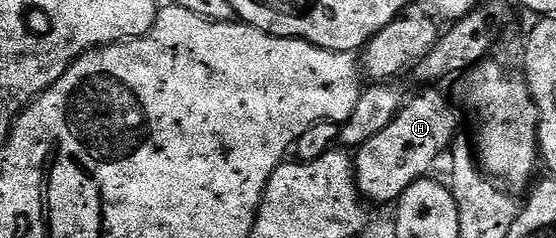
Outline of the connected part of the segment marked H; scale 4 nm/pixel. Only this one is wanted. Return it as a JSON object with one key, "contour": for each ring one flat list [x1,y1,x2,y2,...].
{"contour":[[428,86,416,97,405,99,392,120,370,142,355,149,356,187,365,201,395,205,400,195,416,180,425,179,440,155,445,155,450,138,457,135,456,118,446,97,436,86]]}

